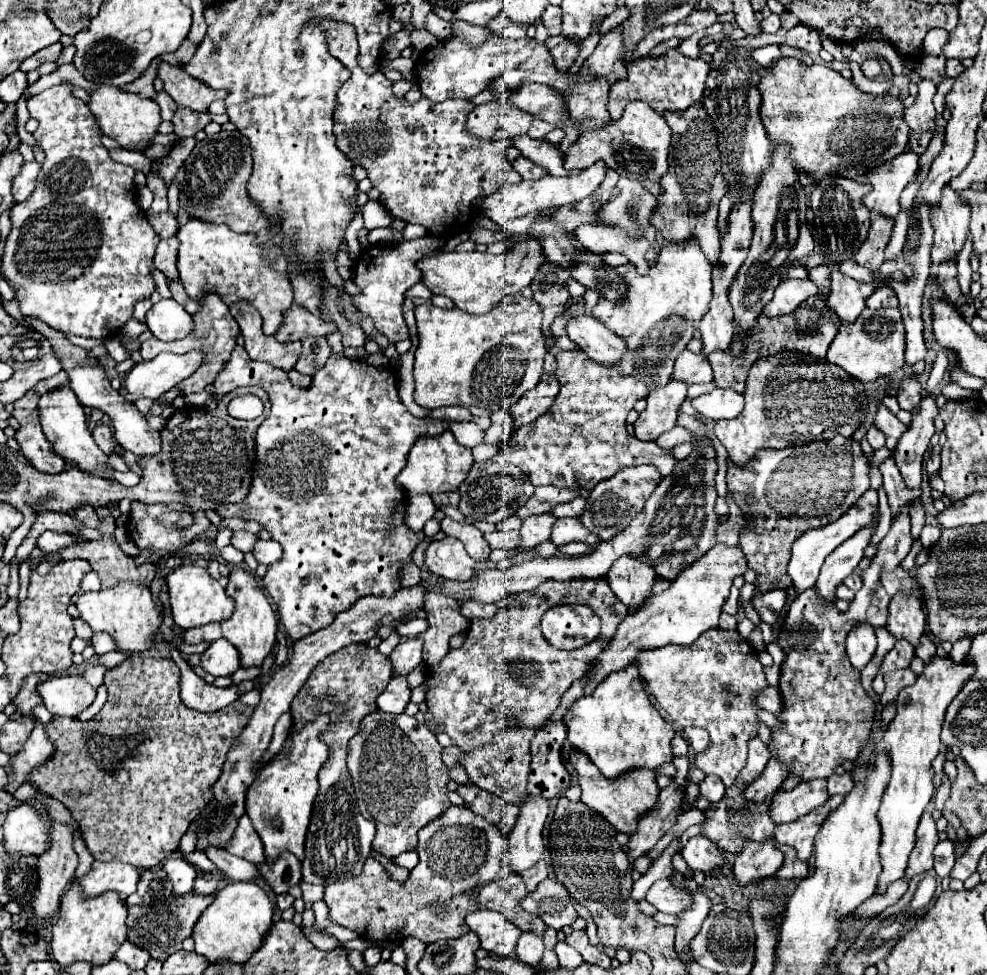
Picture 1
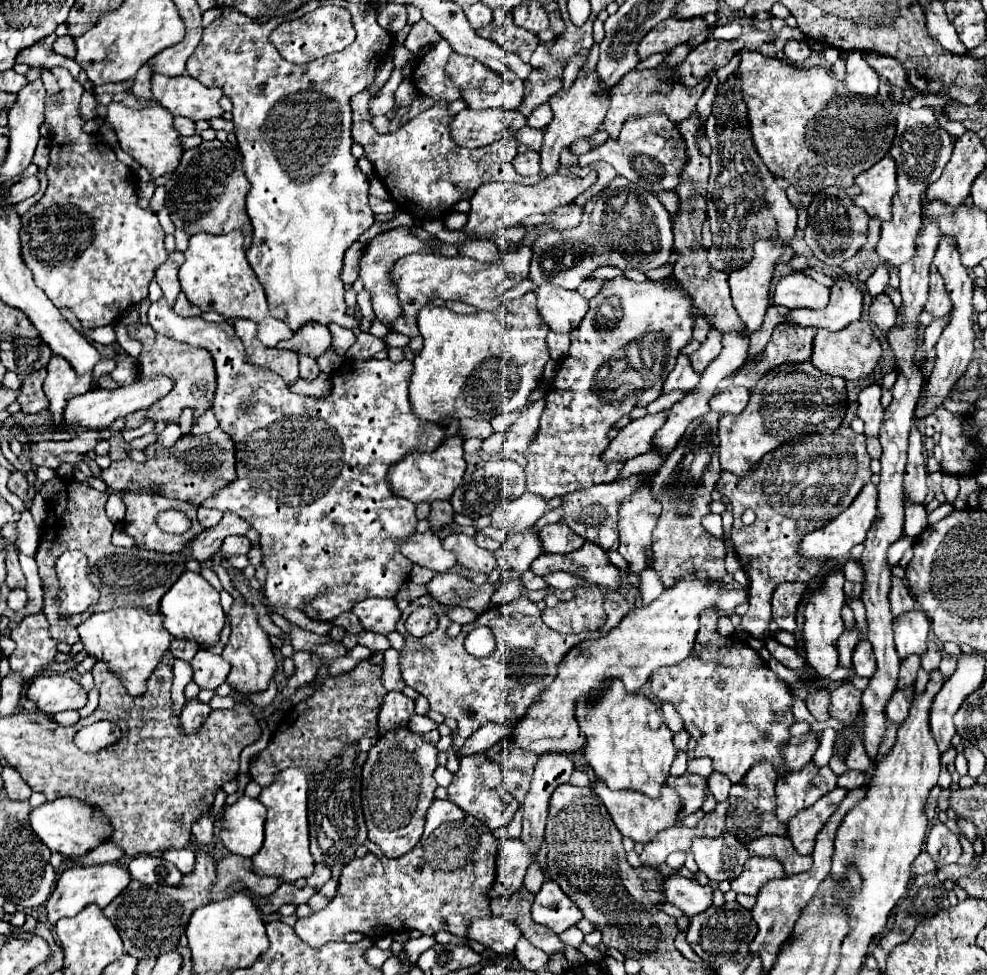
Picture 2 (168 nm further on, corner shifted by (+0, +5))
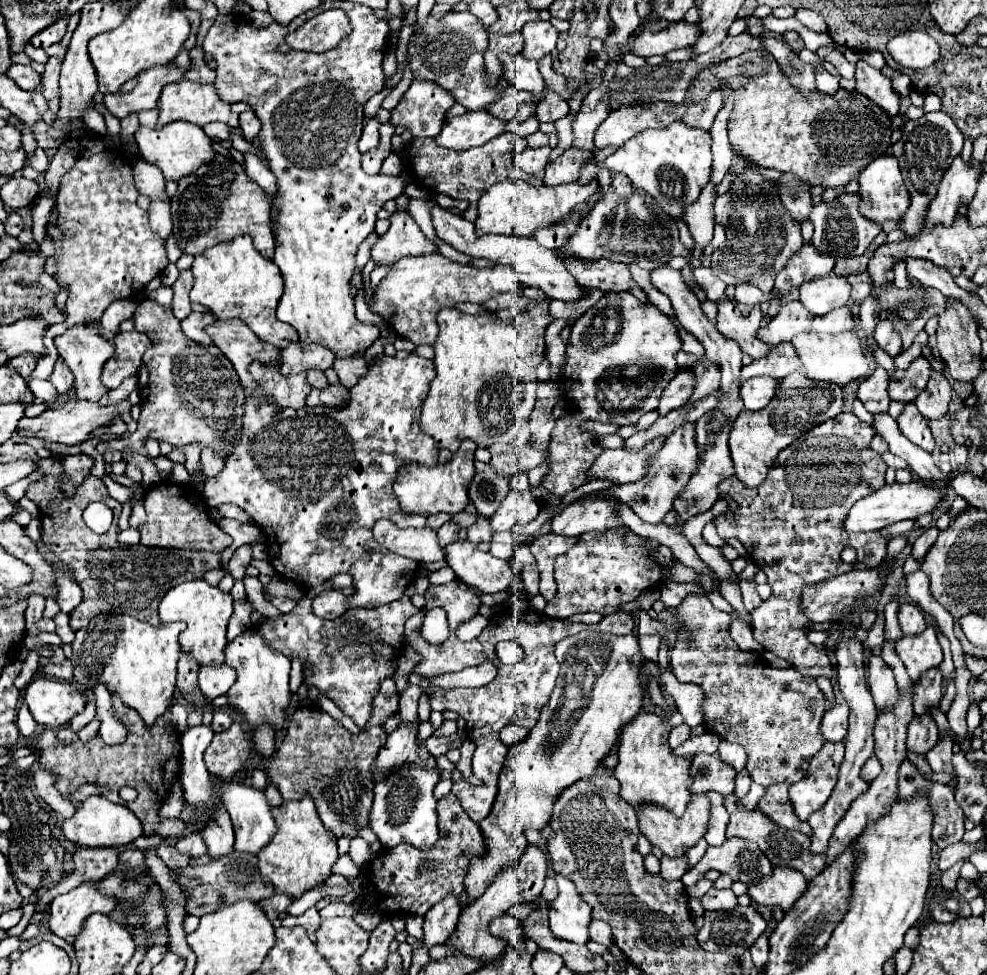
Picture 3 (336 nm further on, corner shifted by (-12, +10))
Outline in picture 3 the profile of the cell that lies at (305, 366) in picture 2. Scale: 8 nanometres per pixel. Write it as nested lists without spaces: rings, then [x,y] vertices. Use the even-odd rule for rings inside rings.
[[[309,370],[309,372],[307,372],[307,384],[311,384],[311,388],[319,388],[319,390],[329,386],[325,374],[319,372],[319,370]]]

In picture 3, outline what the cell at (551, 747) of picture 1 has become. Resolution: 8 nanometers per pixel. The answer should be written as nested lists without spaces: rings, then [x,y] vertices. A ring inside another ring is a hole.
[[[531,844],[517,866],[517,878],[521,882],[521,900],[519,900],[521,904],[533,902],[541,894],[545,876],[547,876],[547,854]]]

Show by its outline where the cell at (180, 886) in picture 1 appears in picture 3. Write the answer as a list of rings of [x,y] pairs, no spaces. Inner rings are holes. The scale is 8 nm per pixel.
[[[193,832],[193,834],[185,836],[185,838],[179,838],[175,846],[177,846],[179,852],[183,852],[183,854],[187,854],[187,856],[207,854],[207,844],[205,844],[201,832]]]

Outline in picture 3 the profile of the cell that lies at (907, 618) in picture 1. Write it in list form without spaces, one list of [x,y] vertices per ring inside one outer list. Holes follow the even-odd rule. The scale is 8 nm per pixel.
[[[927,626],[919,636],[905,636],[903,640],[899,640],[895,644],[895,652],[915,682],[923,672],[937,668],[943,660],[943,652],[933,626]]]

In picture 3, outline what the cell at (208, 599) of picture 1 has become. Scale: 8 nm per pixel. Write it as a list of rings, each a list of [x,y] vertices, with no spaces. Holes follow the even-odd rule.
[[[191,580],[179,586],[173,586],[159,604],[161,622],[185,622],[187,630],[179,636],[179,644],[183,652],[189,652],[199,666],[223,664],[225,662],[225,646],[227,646],[227,622],[233,614],[233,598],[231,594],[221,592],[217,586],[209,586],[205,580]]]

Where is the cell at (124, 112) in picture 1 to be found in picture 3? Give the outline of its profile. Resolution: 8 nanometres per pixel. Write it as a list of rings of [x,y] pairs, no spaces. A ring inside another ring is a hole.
[[[171,122],[161,130],[139,128],[135,132],[135,140],[139,144],[139,152],[141,152],[143,160],[147,160],[149,164],[159,166],[165,180],[171,180],[171,182],[181,180],[181,176],[189,176],[201,164],[213,160],[213,156],[215,156],[211,138],[203,132],[201,126],[189,124],[189,122]]]

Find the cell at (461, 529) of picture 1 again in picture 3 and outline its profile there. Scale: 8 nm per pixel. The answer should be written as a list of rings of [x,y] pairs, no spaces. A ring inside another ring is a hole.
[[[457,540],[445,548],[447,564],[455,570],[457,578],[471,588],[479,588],[485,594],[507,590],[513,580],[509,562],[493,558],[489,552],[481,552],[469,540]]]

